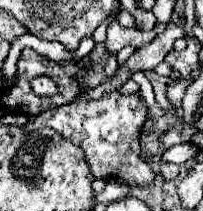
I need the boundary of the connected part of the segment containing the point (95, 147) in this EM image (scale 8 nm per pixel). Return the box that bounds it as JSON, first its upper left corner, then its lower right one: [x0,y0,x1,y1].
[26,79,156,187]

